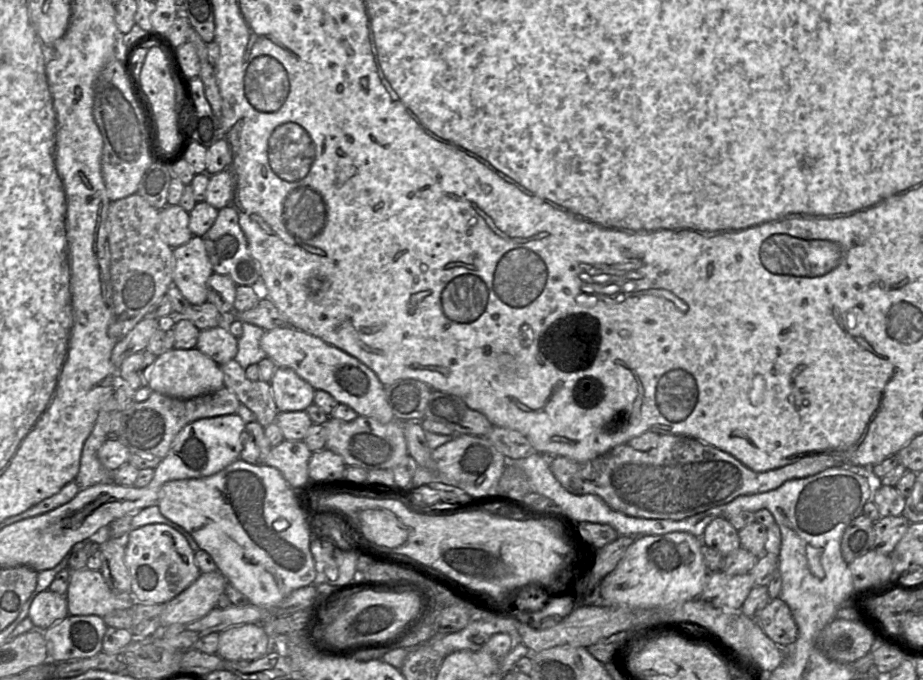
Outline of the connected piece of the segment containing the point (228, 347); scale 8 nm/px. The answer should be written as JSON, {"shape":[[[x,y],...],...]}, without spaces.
{"shape":[[[222,324],[200,331],[196,348],[218,365],[225,365],[235,359],[238,339]]]}

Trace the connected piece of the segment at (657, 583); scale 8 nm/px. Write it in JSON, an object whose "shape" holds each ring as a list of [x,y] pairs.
{"shape":[[[687,532],[642,535],[596,587],[595,602],[605,607],[677,607],[700,596],[708,573],[701,538]]]}

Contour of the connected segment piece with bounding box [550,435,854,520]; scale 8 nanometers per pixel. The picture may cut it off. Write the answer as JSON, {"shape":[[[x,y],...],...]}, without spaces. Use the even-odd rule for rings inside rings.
{"shape":[[[660,435],[657,446],[648,451],[620,444],[584,463],[564,456],[550,456],[550,469],[568,492],[597,495],[613,510],[631,517],[671,520],[682,520],[739,496],[768,492],[785,481],[844,465],[854,464],[830,455],[817,455],[777,469],[755,472],[727,452],[678,435]]]}

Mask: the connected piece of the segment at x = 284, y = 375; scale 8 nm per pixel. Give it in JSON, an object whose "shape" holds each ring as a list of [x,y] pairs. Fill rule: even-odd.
{"shape":[[[278,367],[270,386],[279,412],[304,411],[314,403],[316,390],[290,368]]]}

